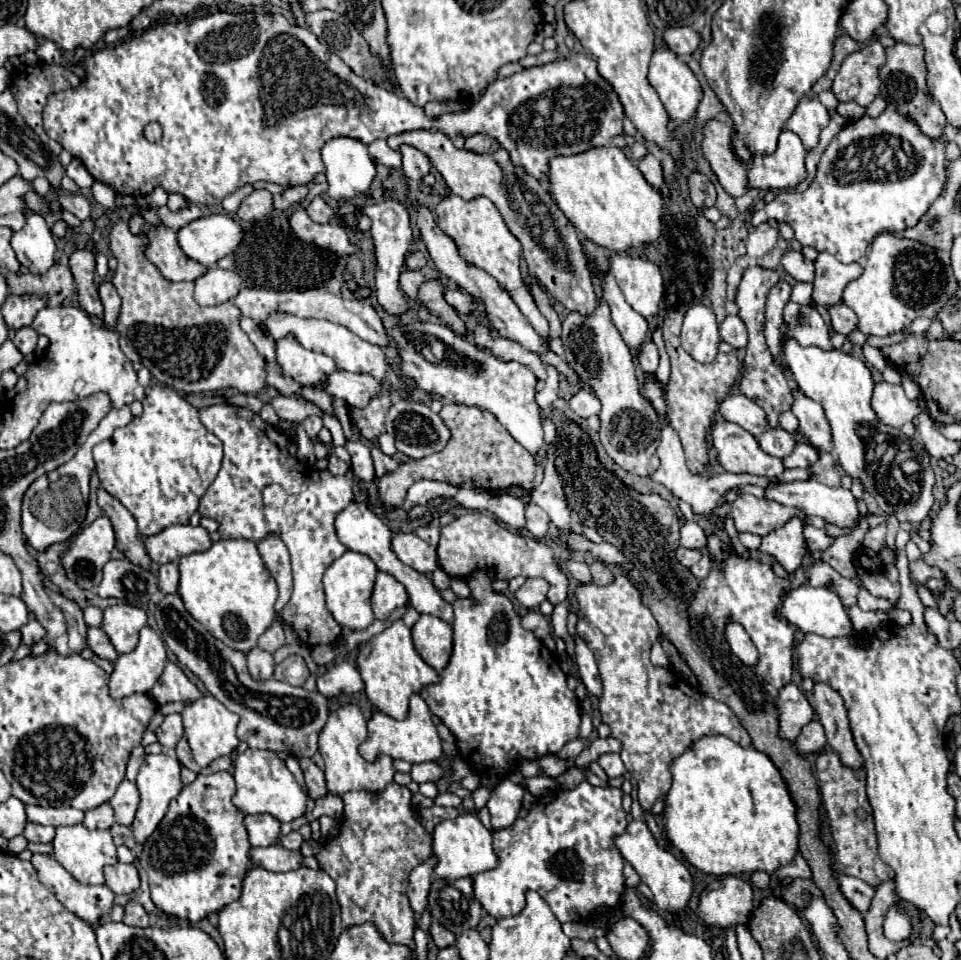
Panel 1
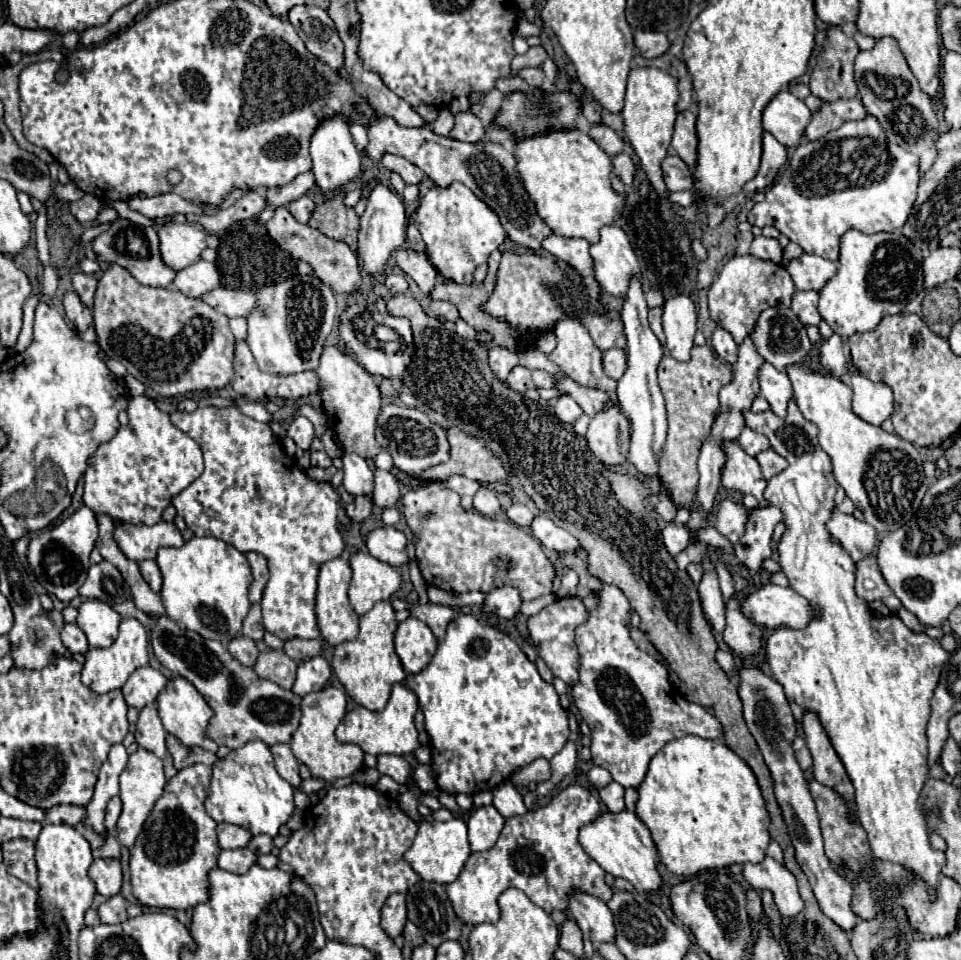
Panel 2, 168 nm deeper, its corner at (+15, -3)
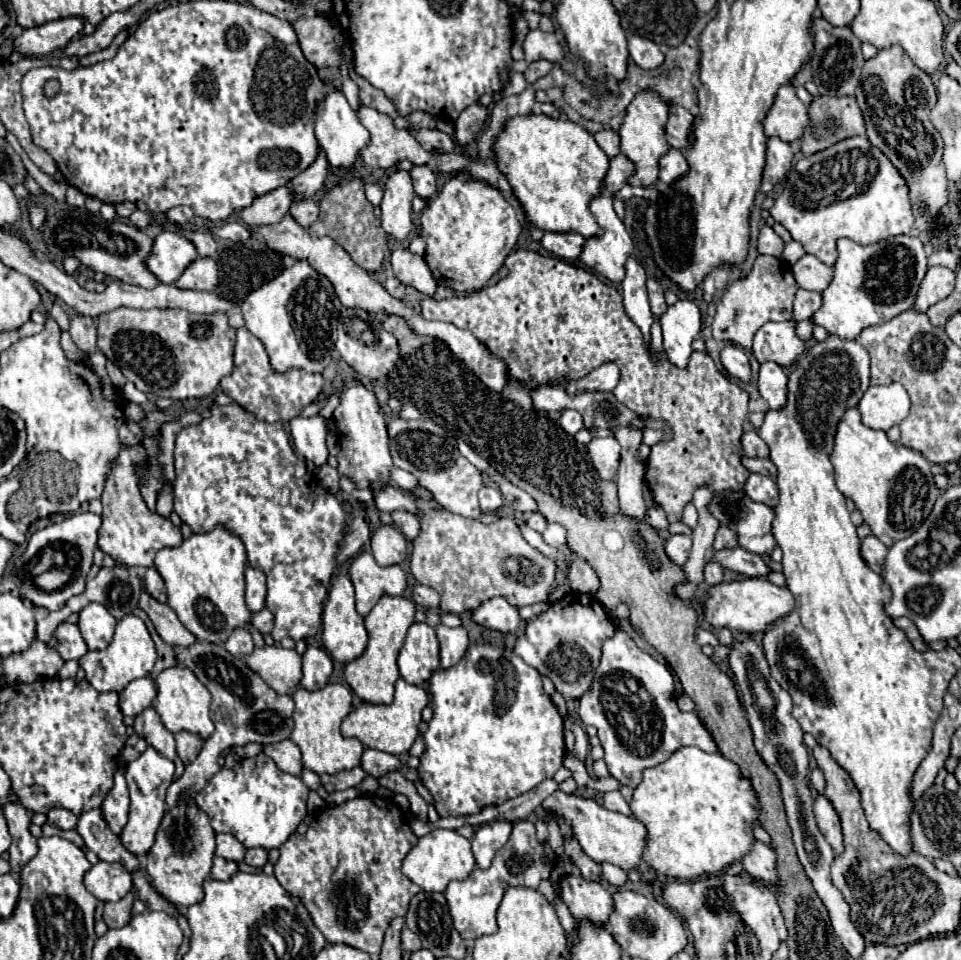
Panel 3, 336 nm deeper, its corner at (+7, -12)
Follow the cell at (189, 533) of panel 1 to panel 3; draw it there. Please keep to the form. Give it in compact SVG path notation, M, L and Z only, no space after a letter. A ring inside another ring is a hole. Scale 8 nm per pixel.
M138 444L134 448L124 448L118 460L112 464L112 472L106 478L102 492L102 526L98 530L98 546L110 554L114 560L126 566L150 568L156 552L160 548L176 548L182 544L182 532L170 520L150 512L140 496L138 488L138 462L144 458L144 448Z

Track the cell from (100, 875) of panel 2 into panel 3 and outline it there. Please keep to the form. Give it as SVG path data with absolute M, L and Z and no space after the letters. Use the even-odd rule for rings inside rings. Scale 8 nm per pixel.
M98 862L84 876L86 890L102 902L116 902L132 890L130 872L116 862Z

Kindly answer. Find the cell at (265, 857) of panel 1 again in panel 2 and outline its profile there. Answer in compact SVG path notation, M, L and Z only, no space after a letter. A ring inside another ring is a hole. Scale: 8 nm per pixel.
M248 847L242 849L222 849L218 855L218 867L230 873L244 873L248 867L256 863L256 855L248 851Z

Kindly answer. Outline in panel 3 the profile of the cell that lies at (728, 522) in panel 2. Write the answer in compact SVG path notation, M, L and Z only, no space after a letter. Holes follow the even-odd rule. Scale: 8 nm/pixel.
M720 526L716 540L714 540L714 550L724 550L724 548L738 548L738 540L736 540L736 532L732 532L732 528Z

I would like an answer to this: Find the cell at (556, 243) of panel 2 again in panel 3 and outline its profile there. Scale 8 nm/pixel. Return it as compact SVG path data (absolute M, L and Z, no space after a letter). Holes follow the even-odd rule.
M546 232L542 238L542 246L554 256L574 262L580 256L580 248L584 248L584 238L574 232L568 232L568 234Z

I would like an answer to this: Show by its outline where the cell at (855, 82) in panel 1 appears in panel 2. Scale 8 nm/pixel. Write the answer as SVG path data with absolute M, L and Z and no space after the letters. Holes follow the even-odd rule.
M830 25L826 29L826 39L822 51L816 57L816 67L810 75L810 91L812 95L820 97L822 101L836 101L842 97L856 97L856 83L854 83L854 59L860 53L856 41L848 37L840 25Z

